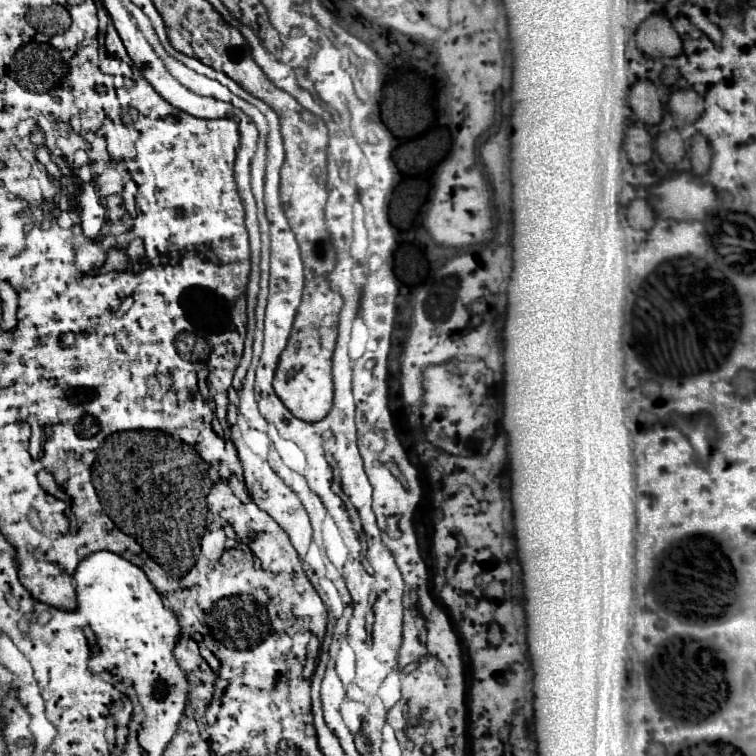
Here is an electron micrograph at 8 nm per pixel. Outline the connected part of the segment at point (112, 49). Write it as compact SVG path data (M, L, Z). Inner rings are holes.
M112 23L108 25L105 35L105 46L109 54L116 56L123 62L132 64L130 57L128 56L126 49Z

